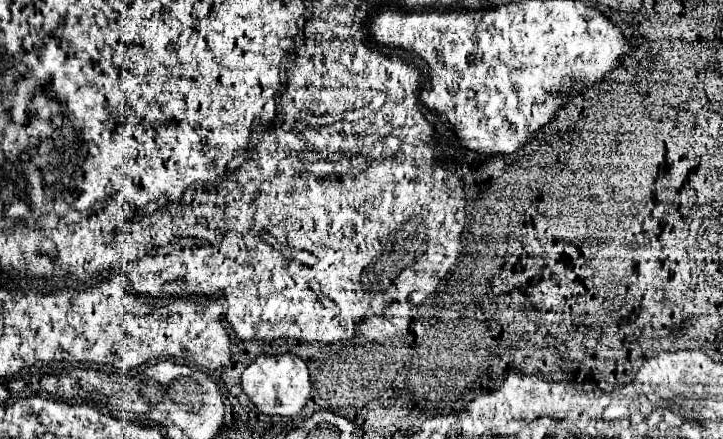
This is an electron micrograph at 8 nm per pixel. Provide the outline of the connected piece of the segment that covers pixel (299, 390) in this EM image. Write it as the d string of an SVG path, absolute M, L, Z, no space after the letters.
M259 355L243 371L243 391L255 403L255 407L265 415L283 415L295 417L311 397L311 381L307 363L297 355Z

